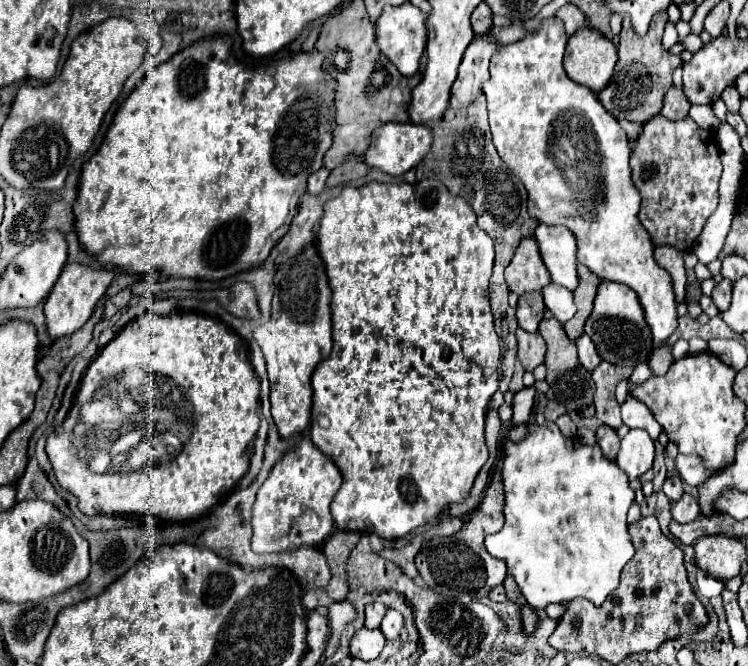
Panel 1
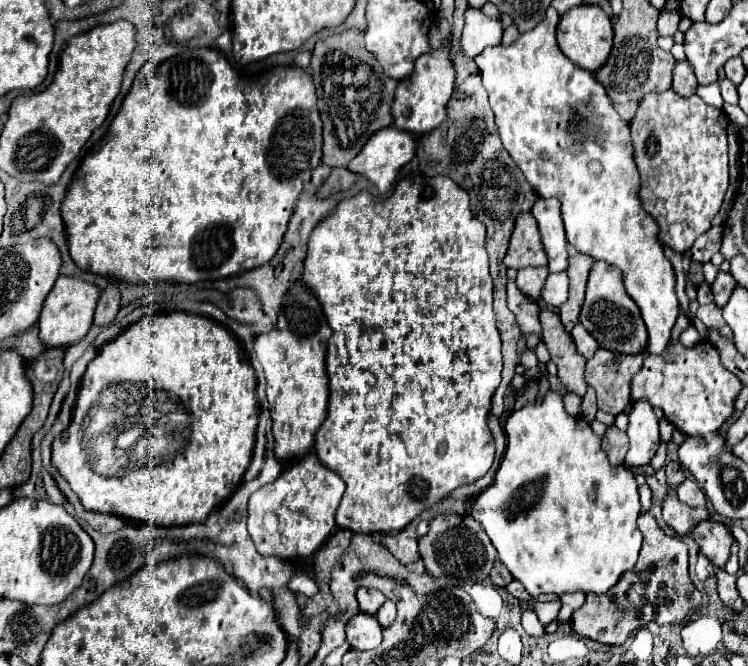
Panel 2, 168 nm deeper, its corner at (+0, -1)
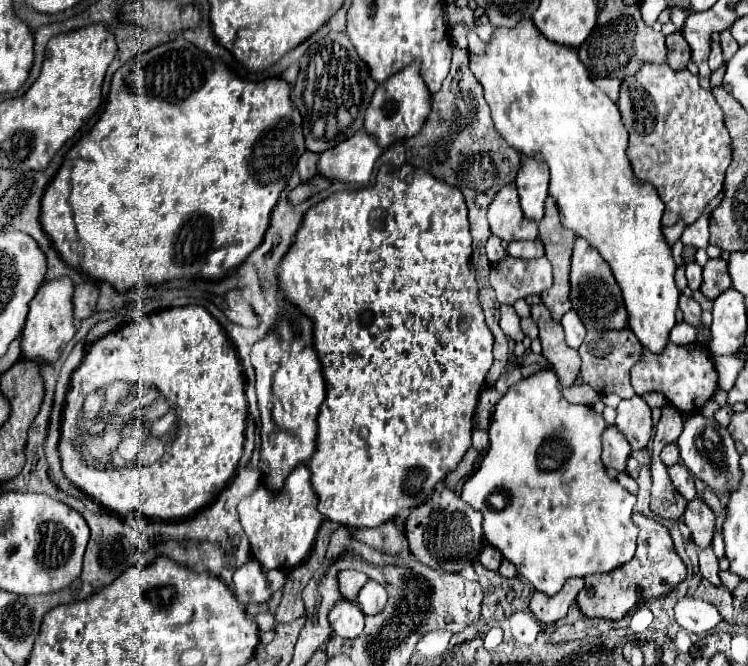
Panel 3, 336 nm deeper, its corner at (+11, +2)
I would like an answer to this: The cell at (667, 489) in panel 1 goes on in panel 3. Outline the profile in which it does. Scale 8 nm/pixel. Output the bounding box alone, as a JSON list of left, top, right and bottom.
[662,443,680,467]

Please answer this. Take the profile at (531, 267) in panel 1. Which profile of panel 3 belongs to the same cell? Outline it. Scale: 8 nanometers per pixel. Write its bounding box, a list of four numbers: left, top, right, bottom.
[488,185,538,241]

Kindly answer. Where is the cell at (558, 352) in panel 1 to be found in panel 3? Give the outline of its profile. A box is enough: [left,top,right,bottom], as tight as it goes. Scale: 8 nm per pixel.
[530,303,580,387]

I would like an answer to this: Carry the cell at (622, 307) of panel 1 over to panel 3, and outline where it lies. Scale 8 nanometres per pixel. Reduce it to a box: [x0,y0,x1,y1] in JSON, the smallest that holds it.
[570,239,628,331]

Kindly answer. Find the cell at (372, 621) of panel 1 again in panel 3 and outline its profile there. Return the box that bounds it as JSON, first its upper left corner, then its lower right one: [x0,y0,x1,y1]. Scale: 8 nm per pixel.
[338,571,368,601]

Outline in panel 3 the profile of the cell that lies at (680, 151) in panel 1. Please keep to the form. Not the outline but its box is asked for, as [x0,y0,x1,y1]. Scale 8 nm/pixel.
[618,63,730,227]

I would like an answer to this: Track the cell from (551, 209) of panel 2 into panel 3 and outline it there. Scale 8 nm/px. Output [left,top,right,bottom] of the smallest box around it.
[516,159,548,223]

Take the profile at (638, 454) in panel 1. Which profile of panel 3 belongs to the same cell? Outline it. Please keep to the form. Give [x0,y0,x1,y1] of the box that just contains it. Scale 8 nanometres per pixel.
[616,395,652,451]

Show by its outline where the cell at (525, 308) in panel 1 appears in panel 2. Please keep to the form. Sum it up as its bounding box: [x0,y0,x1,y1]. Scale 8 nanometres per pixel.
[517,266,549,298]

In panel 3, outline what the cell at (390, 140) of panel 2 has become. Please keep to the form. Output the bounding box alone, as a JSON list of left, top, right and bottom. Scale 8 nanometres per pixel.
[320,131,384,185]

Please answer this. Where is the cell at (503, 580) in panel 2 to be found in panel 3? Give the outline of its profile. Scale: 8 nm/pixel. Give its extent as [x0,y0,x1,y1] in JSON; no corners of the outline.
[480,547,502,571]

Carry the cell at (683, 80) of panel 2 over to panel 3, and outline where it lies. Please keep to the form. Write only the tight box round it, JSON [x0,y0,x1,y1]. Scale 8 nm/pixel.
[666,31,690,71]

